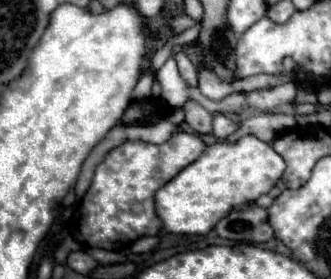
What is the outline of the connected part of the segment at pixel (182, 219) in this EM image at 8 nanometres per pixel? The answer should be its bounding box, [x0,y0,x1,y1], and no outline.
[156,135,284,235]

